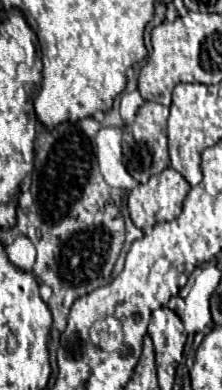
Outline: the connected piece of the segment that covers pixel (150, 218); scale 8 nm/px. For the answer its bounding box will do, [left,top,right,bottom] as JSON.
[127,168,189,228]

